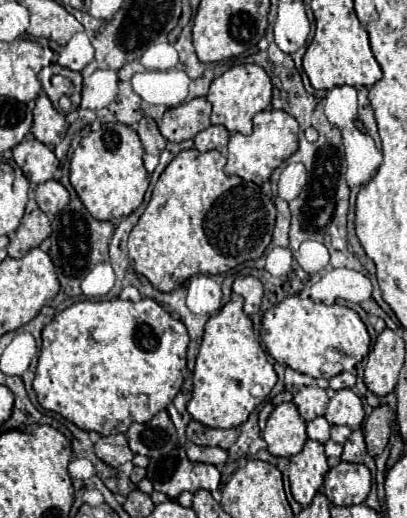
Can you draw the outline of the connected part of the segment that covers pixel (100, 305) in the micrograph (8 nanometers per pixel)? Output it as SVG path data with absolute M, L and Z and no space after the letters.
M119 297L109 299L109 301L79 301L75 305L71 305L69 309L57 313L53 317L53 321L49 325L45 325L43 333L41 333L43 345L41 345L41 355L39 355L39 363L37 363L37 371L35 371L35 381L33 381L33 389L37 393L37 399L41 403L43 409L53 411L63 415L67 421L75 423L79 429L83 431L95 431L99 435L115 435L115 433L125 433L131 425L131 421L137 423L145 423L149 421L149 417L153 417L155 413L163 411L179 393L181 385L183 385L183 371L185 371L185 351L189 345L189 335L187 329L181 321L173 319L155 299L151 297L143 297L141 301L133 303L133 301L123 301Z

